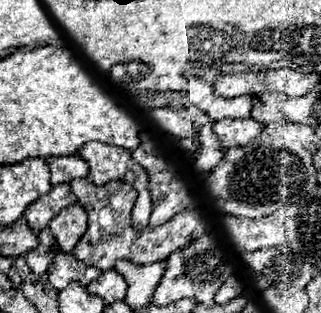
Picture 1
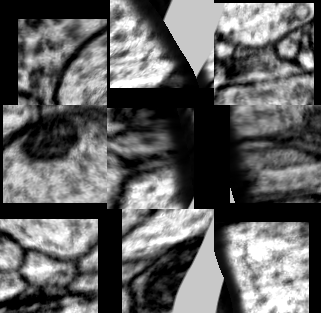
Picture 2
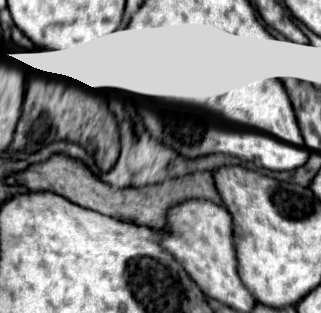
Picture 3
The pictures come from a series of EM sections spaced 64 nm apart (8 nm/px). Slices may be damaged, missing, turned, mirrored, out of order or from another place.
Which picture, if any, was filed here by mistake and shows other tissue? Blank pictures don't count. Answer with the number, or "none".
1

